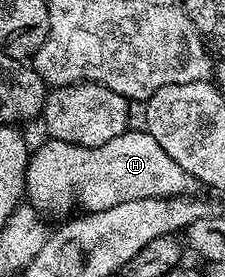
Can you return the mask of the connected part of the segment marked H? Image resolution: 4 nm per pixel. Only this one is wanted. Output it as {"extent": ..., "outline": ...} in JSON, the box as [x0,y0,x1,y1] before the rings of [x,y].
{"extent":[24,130,202,216],"outline":[[[129,130],[118,138],[110,138],[102,146],[87,148],[70,142],[62,142],[51,138],[45,139],[40,149],[33,151],[28,158],[24,191],[27,203],[37,212],[48,216],[64,216],[75,204],[81,204],[85,213],[110,210],[110,206],[118,206],[122,202],[138,202],[142,198],[170,198],[171,196],[196,196],[202,185],[194,177],[182,170],[148,131]]]}

